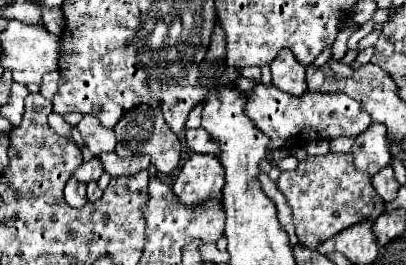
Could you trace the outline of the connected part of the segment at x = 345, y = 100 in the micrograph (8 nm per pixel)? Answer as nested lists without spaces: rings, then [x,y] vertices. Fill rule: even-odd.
[[[261,82],[253,88],[247,100],[247,116],[255,126],[271,138],[271,150],[295,142],[319,142],[319,140],[337,140],[337,138],[355,138],[359,132],[369,128],[371,120],[361,112],[359,104],[345,94],[323,94],[323,92],[305,92],[301,96],[291,96],[273,84],[263,86]]]

